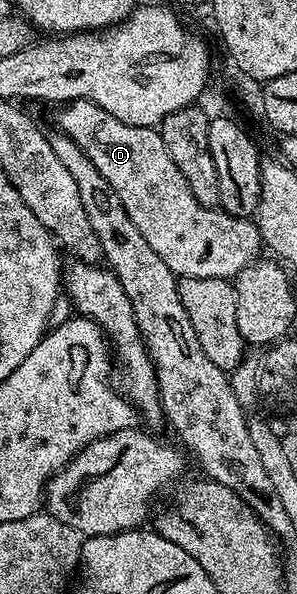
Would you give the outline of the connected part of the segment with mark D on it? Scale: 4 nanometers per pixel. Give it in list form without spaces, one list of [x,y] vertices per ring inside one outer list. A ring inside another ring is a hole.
[[[76,98],[62,107],[58,129],[69,135],[93,160],[93,164],[121,196],[129,220],[137,224],[153,252],[169,264],[180,279],[234,279],[246,266],[260,257],[261,241],[256,223],[251,218],[235,218],[221,208],[197,204],[189,192],[181,168],[173,164],[165,140],[154,126],[134,126],[109,116],[105,108],[85,98]]]

